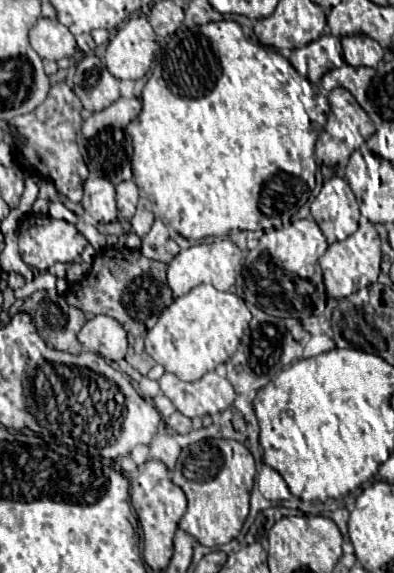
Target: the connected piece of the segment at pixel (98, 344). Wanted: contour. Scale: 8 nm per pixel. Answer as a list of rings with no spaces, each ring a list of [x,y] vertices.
[[[97,315],[91,321],[87,321],[79,331],[77,339],[89,351],[99,353],[111,361],[119,361],[127,353],[125,329],[119,325],[119,321],[107,315]]]

